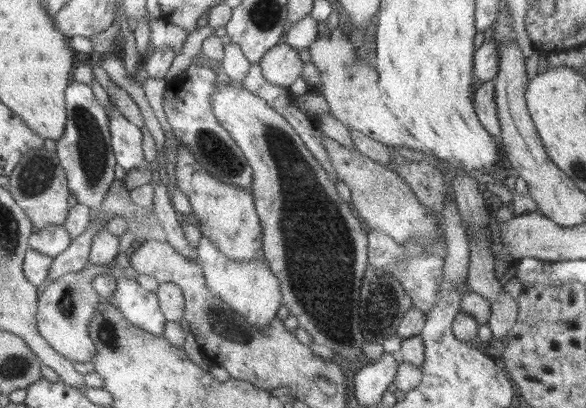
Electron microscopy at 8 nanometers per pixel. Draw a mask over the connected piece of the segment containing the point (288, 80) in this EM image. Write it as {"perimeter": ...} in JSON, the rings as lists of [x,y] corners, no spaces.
{"perimeter":[[[284,42],[269,49],[259,65],[269,83],[289,89],[302,75],[304,63],[299,51]]]}

